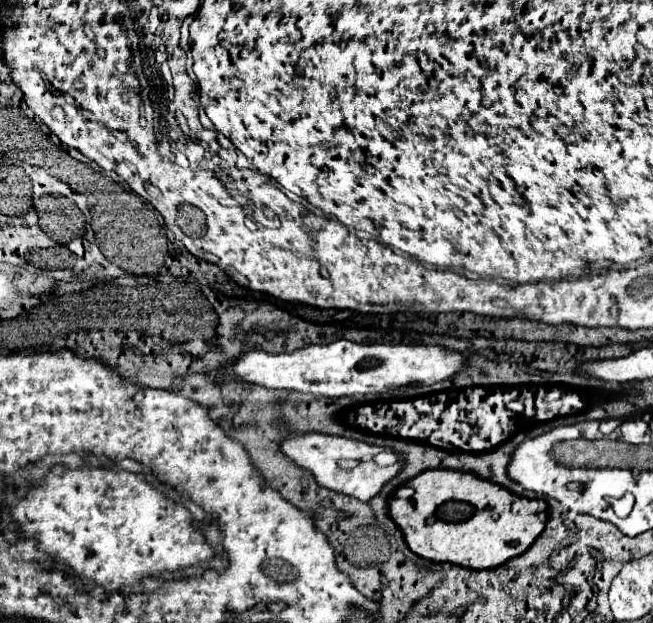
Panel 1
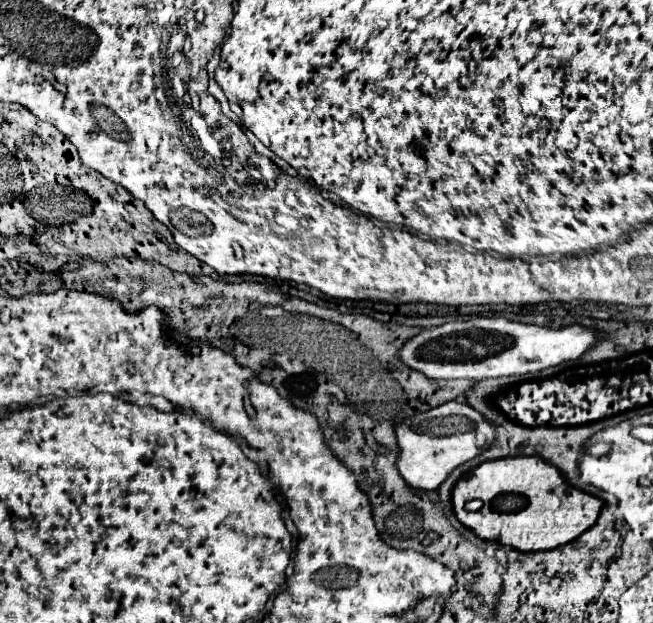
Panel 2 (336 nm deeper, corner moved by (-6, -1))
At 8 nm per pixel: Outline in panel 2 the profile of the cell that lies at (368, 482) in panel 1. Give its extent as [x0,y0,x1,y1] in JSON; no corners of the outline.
[394,403,494,491]

